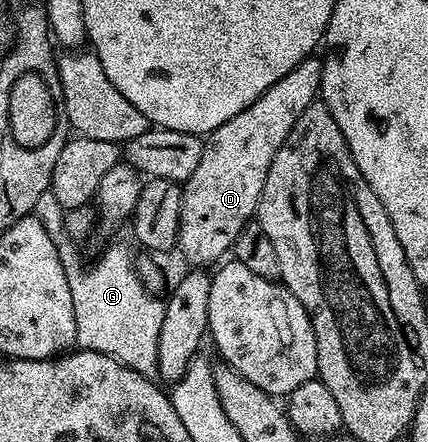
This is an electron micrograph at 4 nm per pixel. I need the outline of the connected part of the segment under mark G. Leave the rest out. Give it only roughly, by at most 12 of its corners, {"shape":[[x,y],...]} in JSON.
{"shape":[[111,246],[61,254],[82,349],[154,375],[164,299]]}

